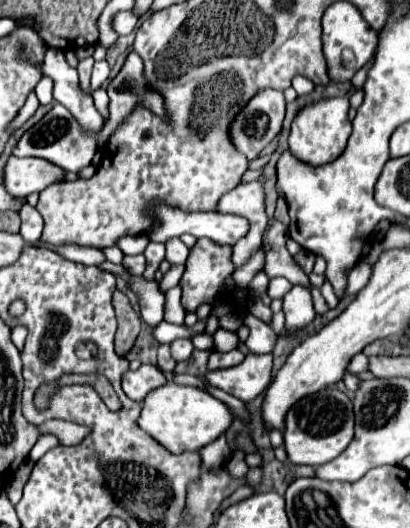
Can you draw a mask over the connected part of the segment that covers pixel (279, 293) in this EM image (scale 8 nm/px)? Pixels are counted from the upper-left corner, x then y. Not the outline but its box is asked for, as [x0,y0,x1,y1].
[268,278,292,298]

